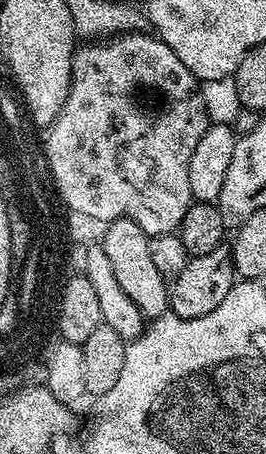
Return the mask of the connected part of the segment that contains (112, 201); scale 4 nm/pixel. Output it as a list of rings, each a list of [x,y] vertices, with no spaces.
[[[123,34],[117,38],[107,39],[105,42],[86,42],[74,53],[74,76],[70,82],[70,93],[64,102],[64,110],[56,118],[56,122],[50,125],[45,133],[46,146],[44,153],[49,156],[54,164],[51,174],[57,188],[59,199],[74,211],[88,214],[89,217],[100,219],[103,222],[128,218],[140,226],[149,237],[159,236],[165,232],[173,232],[178,229],[184,214],[190,209],[192,197],[188,186],[188,162],[192,162],[192,150],[196,150],[196,142],[204,138],[208,127],[206,107],[202,101],[202,93],[193,76],[176,58],[176,54],[170,47],[159,40],[157,35],[142,36],[146,34]]]

